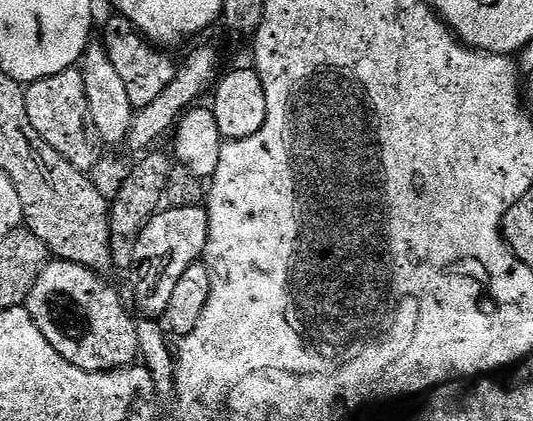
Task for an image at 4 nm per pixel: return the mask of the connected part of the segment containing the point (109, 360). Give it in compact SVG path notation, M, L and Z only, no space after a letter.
M50 260L43 267L39 279L35 279L35 287L31 287L31 295L27 308L31 319L35 319L35 327L43 331L43 339L67 359L67 363L75 363L83 371L92 373L112 373L134 364L137 352L143 349L137 330L138 322L133 321L127 306L121 302L121 297L104 281L100 272L93 272L86 266L79 266L74 262Z

